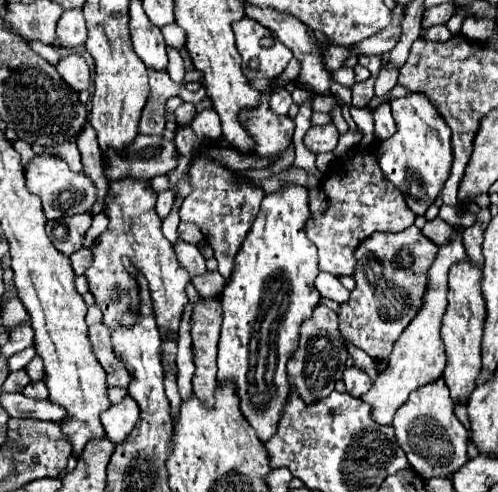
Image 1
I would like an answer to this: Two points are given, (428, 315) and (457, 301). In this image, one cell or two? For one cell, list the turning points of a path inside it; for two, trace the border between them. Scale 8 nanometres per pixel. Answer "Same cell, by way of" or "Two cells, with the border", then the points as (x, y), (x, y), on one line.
Two cells, with the border (442, 375), (446, 368), (446, 354), (441, 336), (441, 328), (445, 310), (448, 306), (448, 271), (454, 263), (465, 259), (467, 256)

